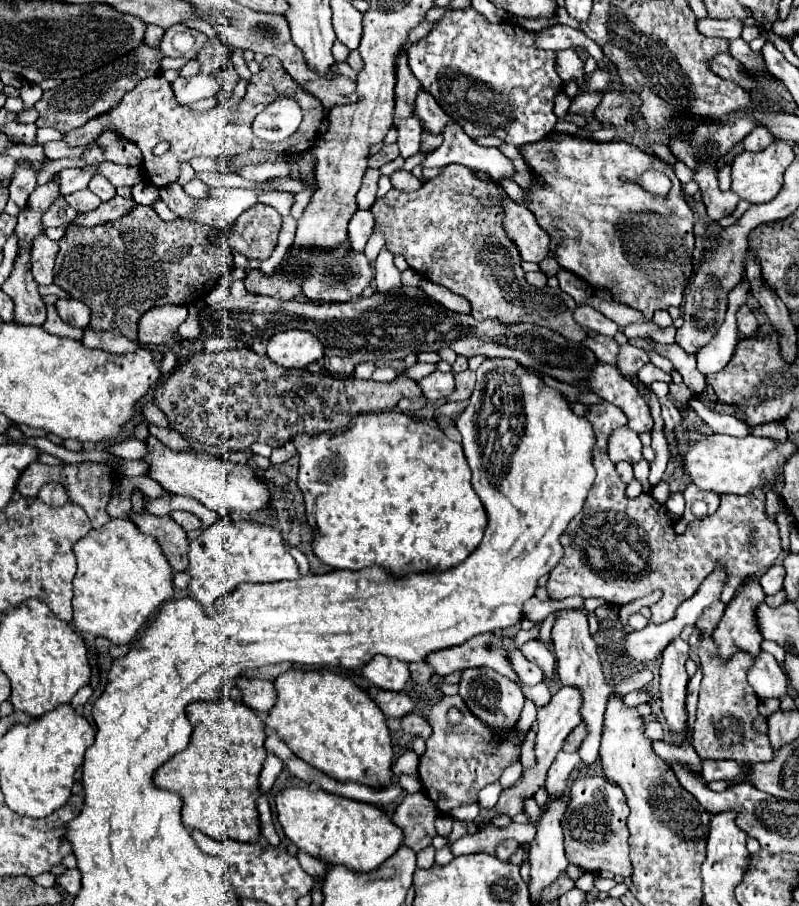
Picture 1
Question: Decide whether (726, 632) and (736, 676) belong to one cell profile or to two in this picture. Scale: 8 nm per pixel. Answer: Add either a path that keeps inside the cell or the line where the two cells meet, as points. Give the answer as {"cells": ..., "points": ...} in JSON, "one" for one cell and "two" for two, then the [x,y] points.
{"cells":"two","points":[[726,604],[724,615],[713,635],[714,642],[717,644],[718,654],[721,654],[722,658],[730,658],[737,651],[741,650],[753,656]]}

